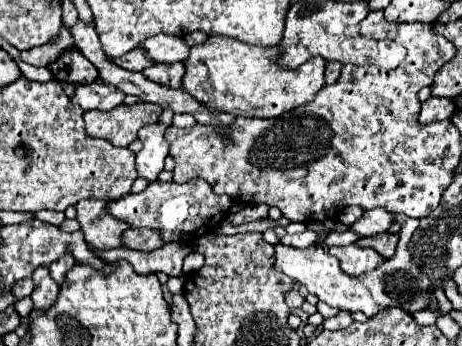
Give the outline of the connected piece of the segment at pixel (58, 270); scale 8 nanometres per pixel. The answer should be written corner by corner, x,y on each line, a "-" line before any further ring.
66,254
64,258
52,262
52,266
48,266
52,280
54,280
56,284
64,284
64,276
66,276
66,272
68,272
74,264
76,264
76,260
74,260
70,254

